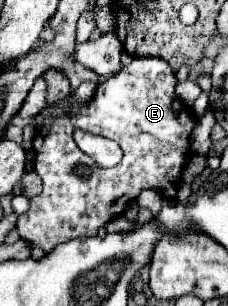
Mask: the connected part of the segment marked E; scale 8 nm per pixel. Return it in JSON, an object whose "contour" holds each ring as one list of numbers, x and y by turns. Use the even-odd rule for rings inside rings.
{"contour":[[134,57,132,63,122,67,116,75,104,79,94,97,86,103,70,103,66,115,60,115,52,125,36,127,34,135,34,171,42,177,44,189,40,195,30,199,30,209,18,217,16,229,24,241,30,245,38,245,44,249,44,253,50,253,56,245,66,243,70,239,78,237,94,237,100,227,104,227,110,219,122,215,126,207,142,193,142,189,154,189,164,193,168,187,176,187,180,181,180,173,186,165,186,159,190,155,190,135,196,125,194,115,190,115,190,109,180,103,176,97,176,75,174,71,162,63,162,59,154,57],[76,129,112,139,120,145,124,157,118,165,104,169,96,165,92,157,82,153,78,145,74,143,72,133],[78,163,84,163,92,169,92,175,88,179,82,179,74,173,74,167]]}

